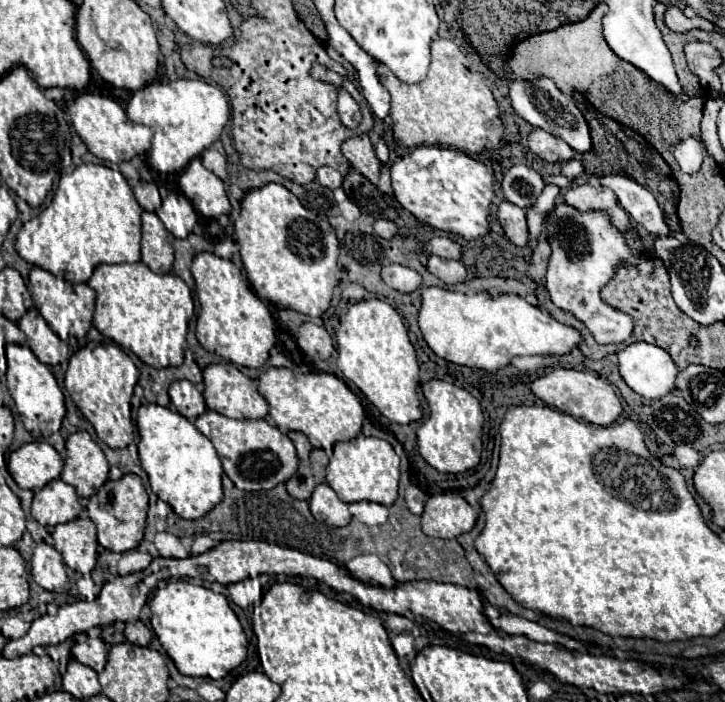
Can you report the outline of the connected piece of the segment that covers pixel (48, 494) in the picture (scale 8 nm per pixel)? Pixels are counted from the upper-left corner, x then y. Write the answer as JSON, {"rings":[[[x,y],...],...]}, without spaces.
{"rings":[[[62,479],[50,481],[46,487],[34,493],[32,501],[32,517],[40,525],[58,525],[68,523],[78,517],[82,511],[82,505],[78,501],[76,489]]]}

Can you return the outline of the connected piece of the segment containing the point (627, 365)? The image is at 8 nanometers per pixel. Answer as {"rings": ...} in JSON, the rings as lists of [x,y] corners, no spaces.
{"rings":[[[628,345],[618,353],[618,365],[626,385],[646,399],[662,399],[674,389],[678,367],[658,345]]]}

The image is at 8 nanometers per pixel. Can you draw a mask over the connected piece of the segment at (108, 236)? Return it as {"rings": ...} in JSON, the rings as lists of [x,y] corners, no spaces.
{"rings":[[[84,163],[78,165],[72,173],[62,175],[52,203],[40,215],[32,217],[22,225],[16,237],[16,251],[24,261],[46,269],[56,277],[72,283],[86,283],[94,269],[102,263],[140,261],[140,213],[142,207],[138,205],[130,185],[120,171],[96,163]]]}

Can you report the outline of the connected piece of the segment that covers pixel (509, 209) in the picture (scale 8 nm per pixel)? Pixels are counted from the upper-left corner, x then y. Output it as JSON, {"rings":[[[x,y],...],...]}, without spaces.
{"rings":[[[502,201],[498,207],[498,221],[504,225],[504,231],[508,235],[508,239],[518,245],[524,247],[528,243],[528,227],[526,227],[526,211],[510,201]]]}

